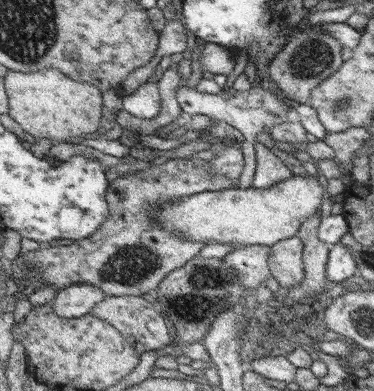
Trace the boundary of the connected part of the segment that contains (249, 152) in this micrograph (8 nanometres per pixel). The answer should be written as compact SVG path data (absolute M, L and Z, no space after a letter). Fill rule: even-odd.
M184 86L175 88L174 98L183 112L187 112L189 115L203 114L211 120L226 123L227 126L237 129L242 134L243 140L239 143L239 147L243 150L244 164L236 184L240 189L251 187L252 176L258 164L257 147L259 147L259 143L255 136L259 132L263 132L265 128L271 129L272 126L281 124L281 122L294 118L298 120L293 110L288 109L284 101L277 100L271 91L264 90L260 86L251 86L249 90L243 92L229 90L227 93L220 91L215 94L199 93L194 88Z

